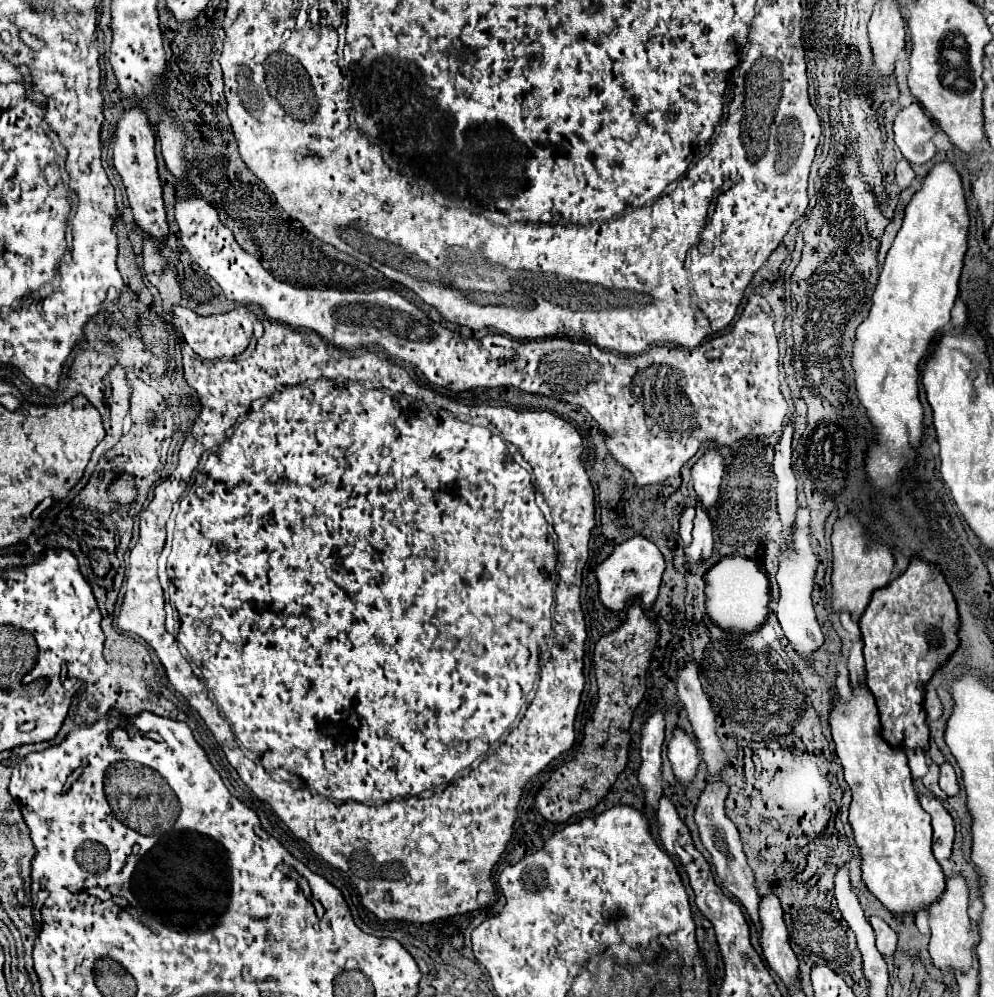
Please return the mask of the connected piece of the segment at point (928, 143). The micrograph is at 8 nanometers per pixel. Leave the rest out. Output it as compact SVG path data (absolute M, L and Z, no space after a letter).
M913 102L911 106L899 110L893 132L895 144L907 162L925 164L935 156L933 120L923 112L919 104Z

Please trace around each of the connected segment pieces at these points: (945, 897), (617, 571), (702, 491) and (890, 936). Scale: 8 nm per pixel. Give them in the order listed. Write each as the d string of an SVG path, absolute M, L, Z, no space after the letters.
M951 874L945 880L945 890L929 908L929 926L931 926L931 942L929 942L929 954L933 958L933 964L943 972L969 972L973 956L971 956L971 920L967 916L967 900L969 900L969 888L961 874Z
M633 536L623 544L615 546L613 554L603 564L597 566L595 576L599 582L599 598L605 604L605 608L613 612L619 612L631 598L639 598L645 608L651 608L659 592L663 572L665 572L665 560L659 548L643 536Z
M707 448L707 452L691 468L693 488L705 508L711 508L717 502L723 470L725 470L723 456L717 448Z
M871 916L869 922L871 922L875 936L877 936L877 950L881 954L893 954L897 948L897 934L877 916Z

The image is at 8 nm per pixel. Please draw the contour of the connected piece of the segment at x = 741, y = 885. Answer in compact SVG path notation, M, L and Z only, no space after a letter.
M719 778L719 780L707 780L707 786L705 786L703 794L699 796L699 802L697 802L697 808L695 808L695 824L699 828L699 836L701 836L703 846L713 856L713 866L715 866L717 876L721 878L723 886L745 906L745 910L751 916L751 920L755 922L757 930L761 930L761 926L759 926L759 914L757 914L761 896L755 890L753 872L751 872L751 868L747 864L747 856L743 852L743 844L741 844L741 838L739 838L737 826L725 816L727 794L729 794L729 784L723 778Z

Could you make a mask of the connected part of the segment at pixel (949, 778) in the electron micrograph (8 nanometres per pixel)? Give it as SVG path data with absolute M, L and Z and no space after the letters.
M945 762L941 764L941 776L939 776L939 786L947 796L957 796L959 794L959 782L957 782L957 774L955 768Z

